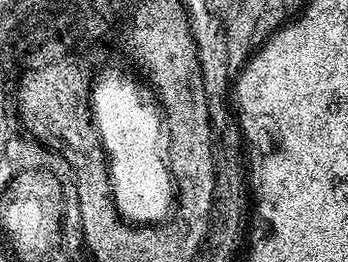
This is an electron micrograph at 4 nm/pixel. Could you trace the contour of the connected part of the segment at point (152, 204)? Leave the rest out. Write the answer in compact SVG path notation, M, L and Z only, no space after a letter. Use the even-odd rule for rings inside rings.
M122 69L111 71L110 80L96 82L90 97L92 105L93 127L99 134L100 143L108 159L109 180L112 186L112 196L121 217L129 223L150 226L166 220L175 205L175 181L168 168L167 137L164 118L153 96L153 93L143 84L138 84L135 75Z

